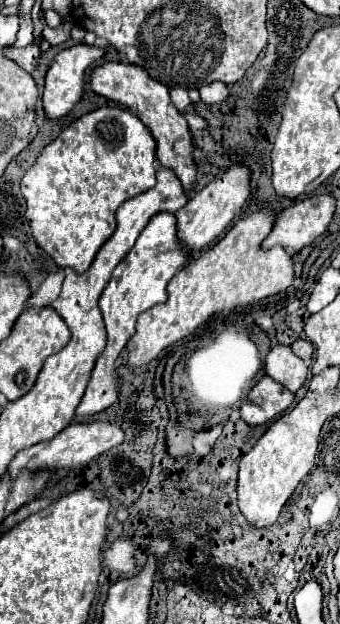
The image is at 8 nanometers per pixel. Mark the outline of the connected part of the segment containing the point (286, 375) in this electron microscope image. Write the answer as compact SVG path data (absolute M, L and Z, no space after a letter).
M275 345L265 357L265 373L295 393L305 383L307 365L287 345Z

